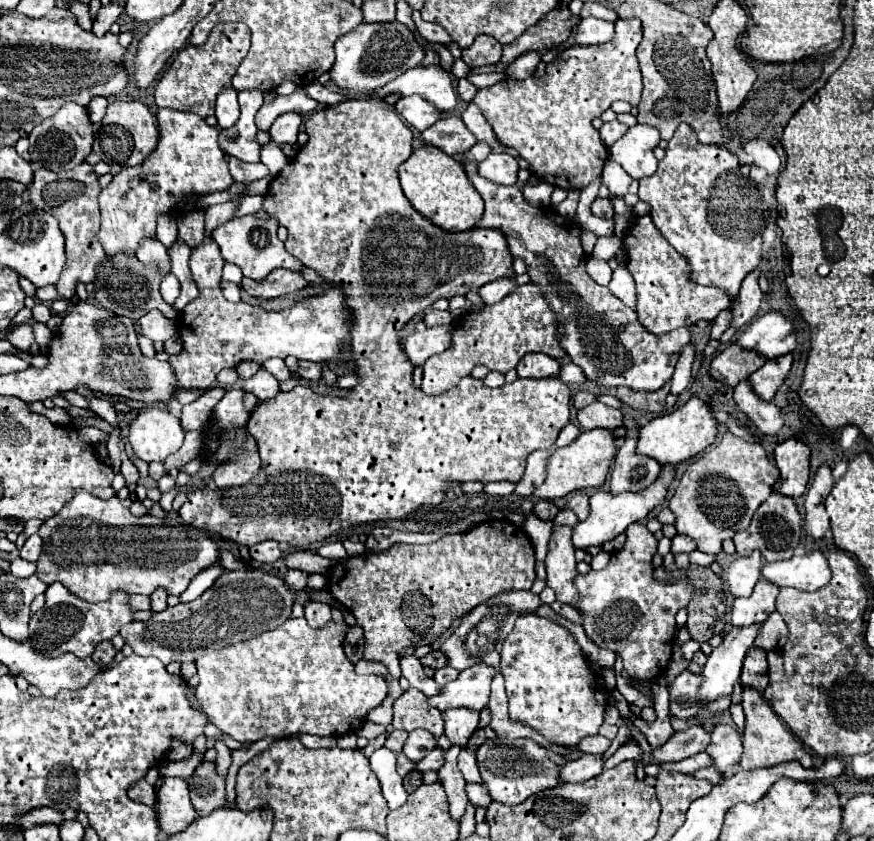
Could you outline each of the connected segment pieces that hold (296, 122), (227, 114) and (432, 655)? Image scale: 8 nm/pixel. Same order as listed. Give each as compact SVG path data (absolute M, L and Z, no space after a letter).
M284 113L284 115L280 115L280 117L274 121L272 129L270 129L272 141L274 141L276 145L296 143L296 135L298 135L298 131L300 131L300 123L302 123L302 119L300 119L300 115L296 115L296 113Z
M226 85L216 99L216 119L220 129L230 129L240 117L238 109L238 91L232 85Z
M430 651L428 655L420 657L420 663L424 667L432 667L432 669L440 669L446 665L446 657L442 655L442 651Z

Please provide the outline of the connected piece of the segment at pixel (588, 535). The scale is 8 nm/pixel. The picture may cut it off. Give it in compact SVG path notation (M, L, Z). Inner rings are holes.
M664 467L658 481L654 485L650 485L646 491L640 493L620 493L620 495L610 495L606 491L598 491L590 497L590 515L586 521L580 521L574 525L572 531L572 545L576 549L588 549L588 547L596 547L596 545L604 545L606 541L614 539L616 535L620 535L622 531L626 531L628 525L638 523L640 519L644 519L656 505L660 505L666 497L666 489L670 485L674 477L674 469L672 467Z

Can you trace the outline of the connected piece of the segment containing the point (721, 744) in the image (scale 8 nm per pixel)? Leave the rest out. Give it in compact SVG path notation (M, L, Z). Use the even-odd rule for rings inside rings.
M718 723L712 731L706 753L712 757L712 767L720 773L726 773L740 761L742 755L742 741L738 729L728 723Z

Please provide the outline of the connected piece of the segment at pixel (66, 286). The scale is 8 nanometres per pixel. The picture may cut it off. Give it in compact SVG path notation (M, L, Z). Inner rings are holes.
M80 163L78 167L70 171L62 171L62 173L38 169L34 173L32 185L28 187L30 203L54 215L66 237L66 265L58 283L54 285L62 299L70 299L76 293L76 283L84 283L84 285L92 283L96 279L98 267L106 259L106 253L98 241L98 231L100 231L98 195L100 195L98 175L94 173L94 167L88 163Z

